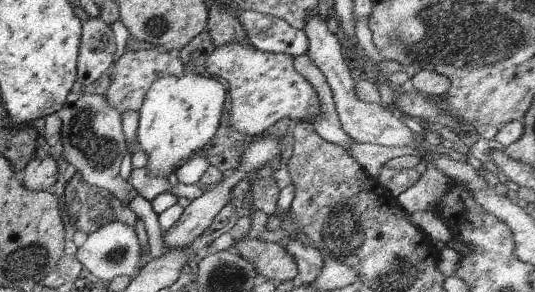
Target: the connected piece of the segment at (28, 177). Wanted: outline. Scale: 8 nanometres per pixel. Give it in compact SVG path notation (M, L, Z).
M54 155L40 160L30 160L20 175L24 187L35 192L51 191L51 187L56 183L56 175L58 175L56 167L57 161Z

